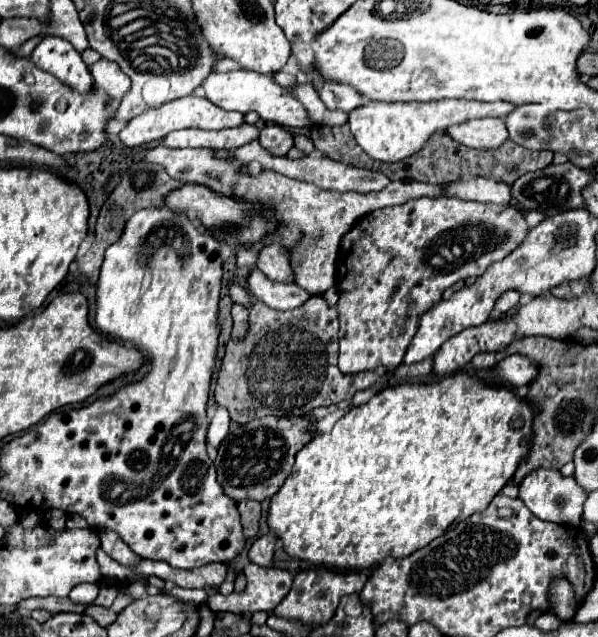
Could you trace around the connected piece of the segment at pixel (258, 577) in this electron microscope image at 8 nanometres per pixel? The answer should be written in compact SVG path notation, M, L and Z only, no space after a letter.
M248 563L244 567L248 585L242 593L230 593L230 595L210 595L208 607L214 611L228 611L228 613L256 613L256 611L274 611L288 595L292 587L292 575L288 571L276 569L276 567L260 567L254 563Z

